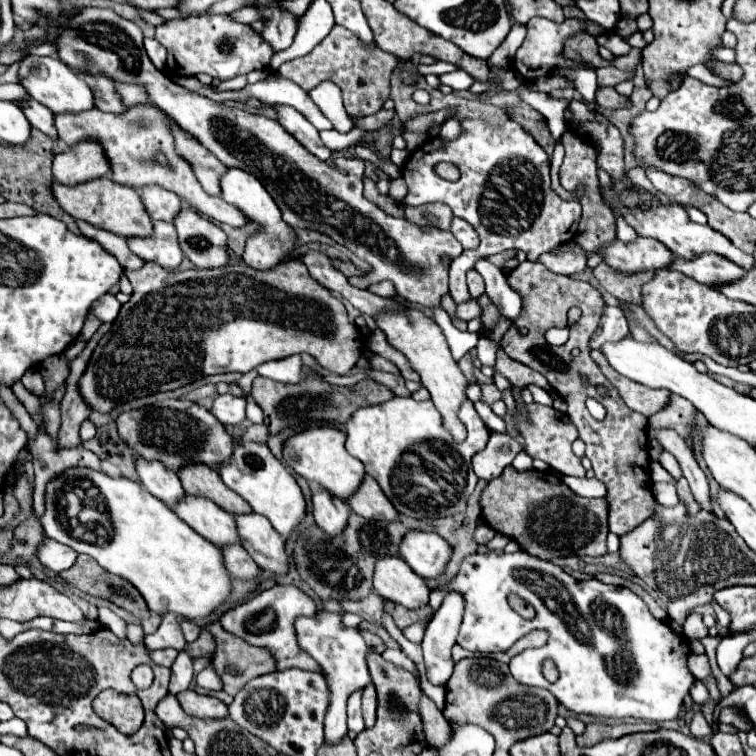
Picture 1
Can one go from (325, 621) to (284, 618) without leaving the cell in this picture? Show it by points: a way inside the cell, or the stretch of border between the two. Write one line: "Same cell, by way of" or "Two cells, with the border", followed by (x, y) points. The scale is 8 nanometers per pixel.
Two cells, with the border (321, 608), (318, 615), (298, 618), (295, 623), (298, 644), (302, 647), (302, 650), (305, 650), (316, 660)

